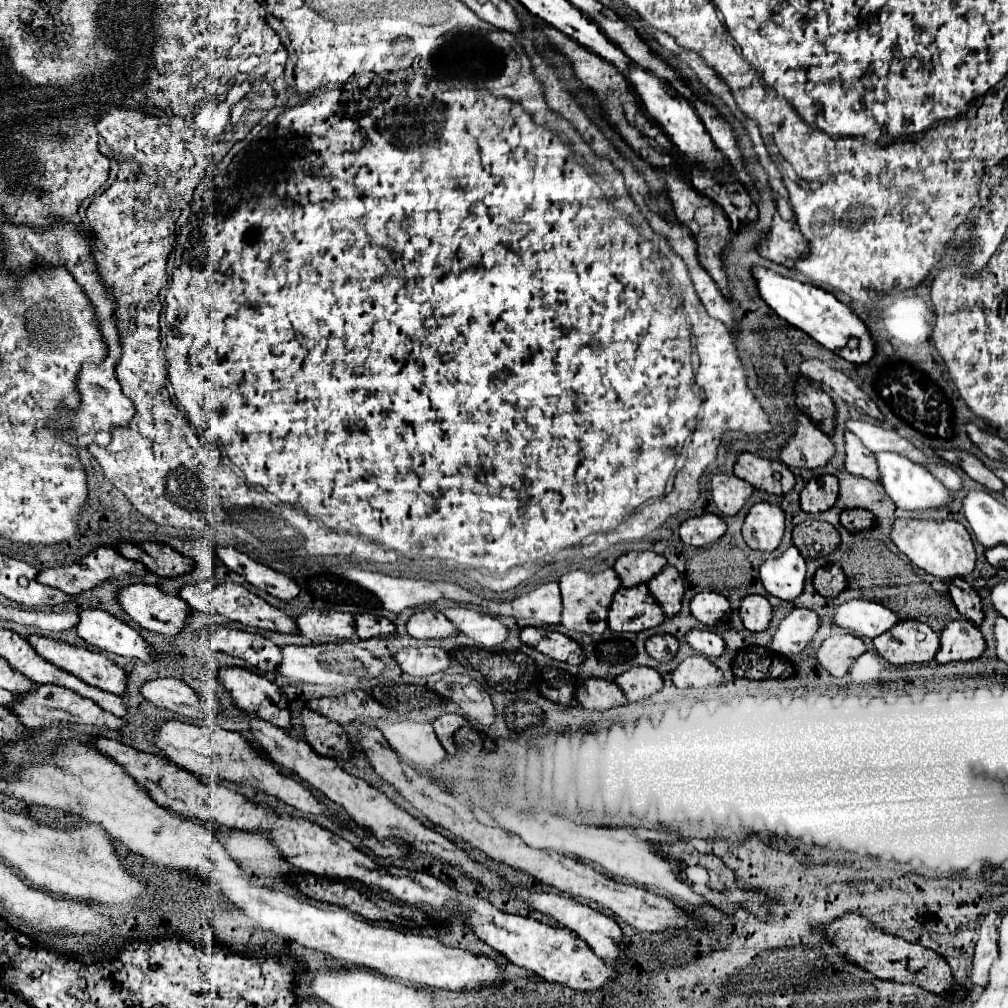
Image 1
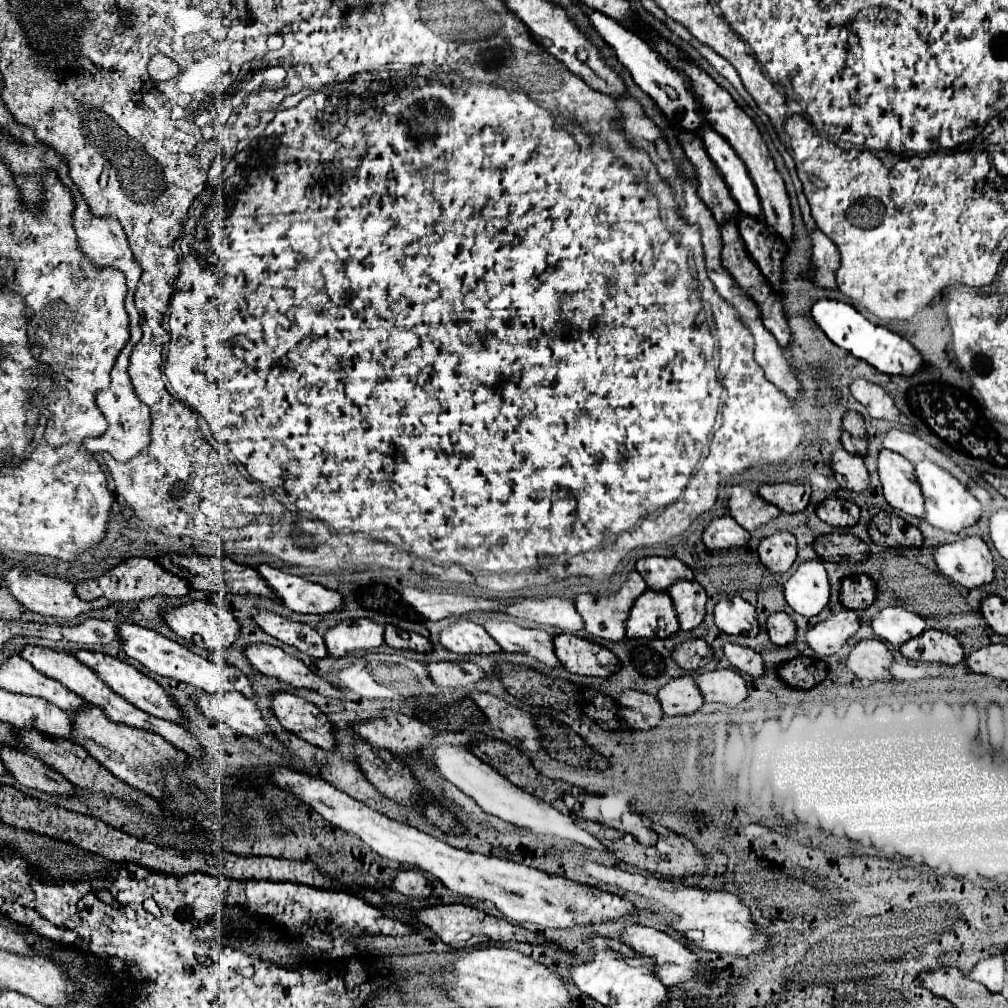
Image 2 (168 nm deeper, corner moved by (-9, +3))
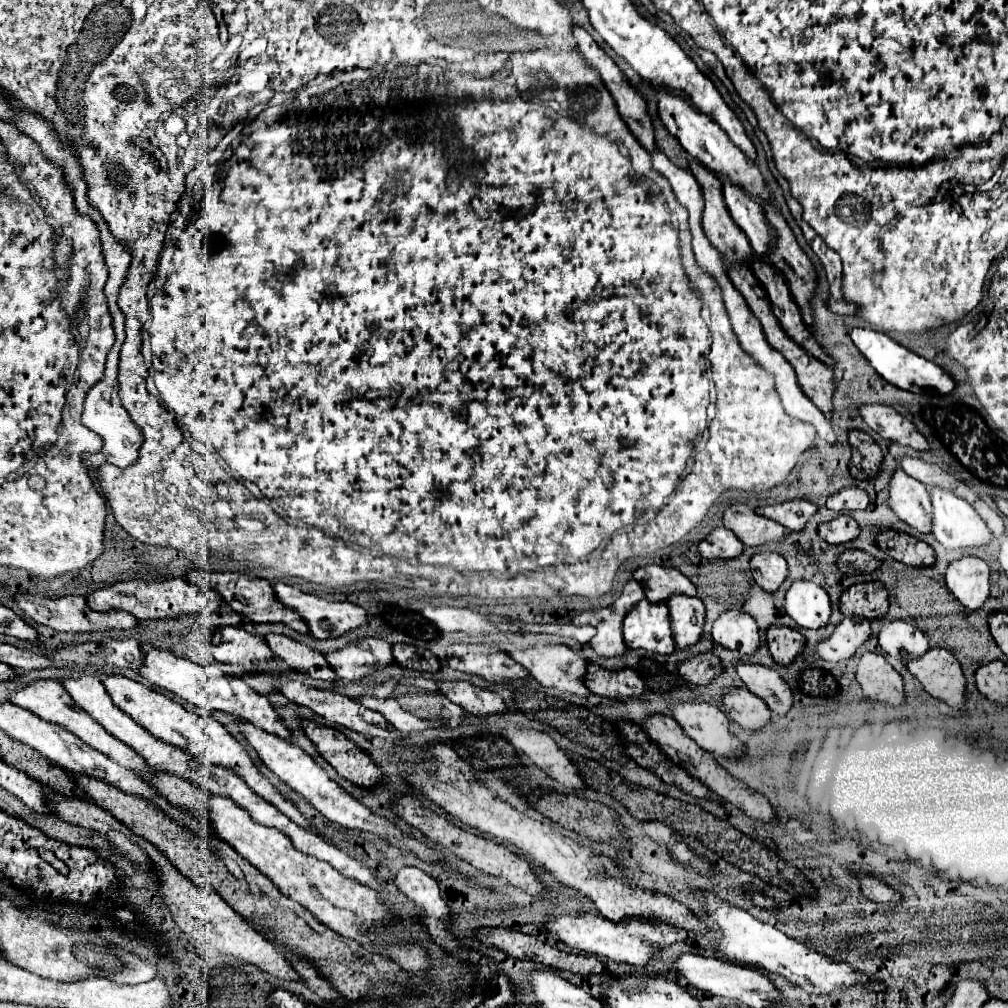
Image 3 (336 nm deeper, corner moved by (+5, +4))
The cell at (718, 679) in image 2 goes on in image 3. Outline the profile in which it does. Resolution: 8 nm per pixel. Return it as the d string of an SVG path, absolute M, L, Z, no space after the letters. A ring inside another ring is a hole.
M744 687L726 689L722 693L722 705L728 709L730 719L740 723L744 729L762 729L770 719L768 705Z

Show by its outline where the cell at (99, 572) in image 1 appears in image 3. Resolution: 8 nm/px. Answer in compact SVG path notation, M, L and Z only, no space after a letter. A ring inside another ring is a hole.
M168 577L168 579L160 579L160 581L132 579L132 581L112 583L108 587L102 587L102 589L88 593L86 601L96 611L120 609L120 611L128 611L136 619L162 619L162 617L176 617L180 613L212 613L212 611L218 611L222 597L214 591L202 593L196 585L188 583L182 577Z

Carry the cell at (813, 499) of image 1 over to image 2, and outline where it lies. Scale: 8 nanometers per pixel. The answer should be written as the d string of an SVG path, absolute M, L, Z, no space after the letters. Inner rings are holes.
M830 498L826 502L822 502L816 510L818 518L834 528L850 528L856 526L860 520L860 510L854 502L846 502L846 500L838 500L838 498Z

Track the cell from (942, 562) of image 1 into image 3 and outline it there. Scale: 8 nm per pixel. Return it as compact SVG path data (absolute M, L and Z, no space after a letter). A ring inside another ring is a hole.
M964 555L950 561L944 579L954 597L968 609L980 609L988 599L990 569L982 559L974 555Z

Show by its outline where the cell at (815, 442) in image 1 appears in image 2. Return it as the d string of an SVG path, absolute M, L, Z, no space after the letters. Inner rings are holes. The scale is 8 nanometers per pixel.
M840 448L834 452L830 464L844 488L852 492L862 492L870 486L870 476L860 456L852 456Z

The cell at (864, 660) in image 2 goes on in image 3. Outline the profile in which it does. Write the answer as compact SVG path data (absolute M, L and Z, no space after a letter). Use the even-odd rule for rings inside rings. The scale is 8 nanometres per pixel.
M862 653L856 667L856 681L862 685L864 695L870 699L878 699L890 705L898 705L904 701L902 677L878 653Z

